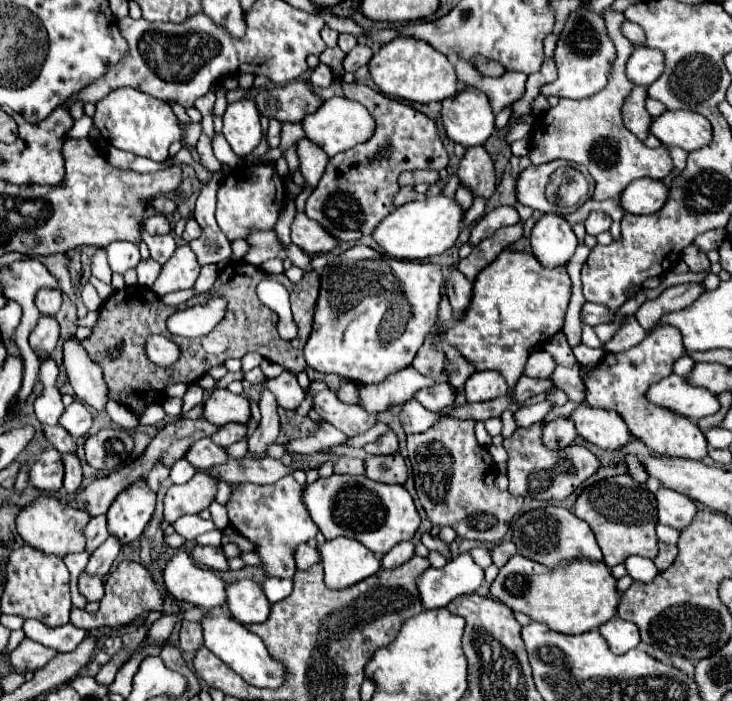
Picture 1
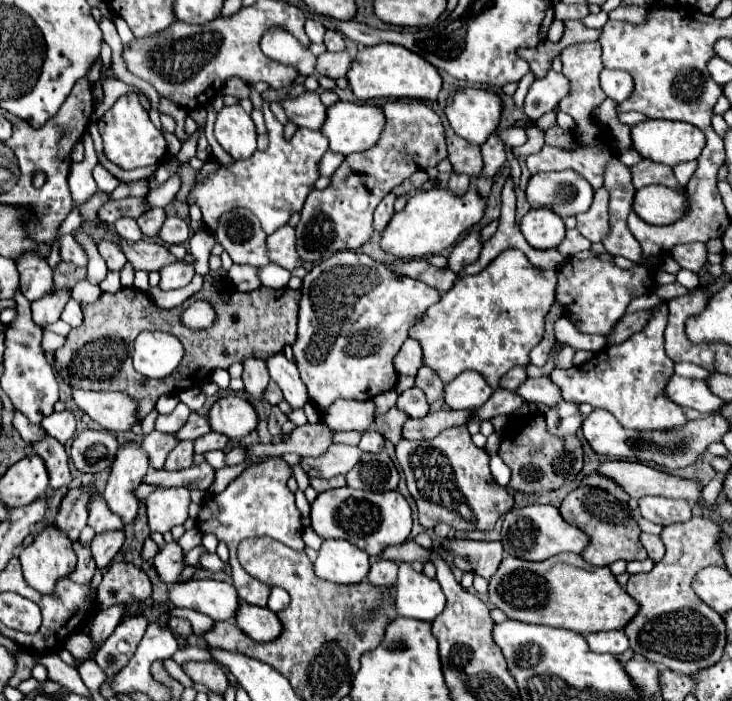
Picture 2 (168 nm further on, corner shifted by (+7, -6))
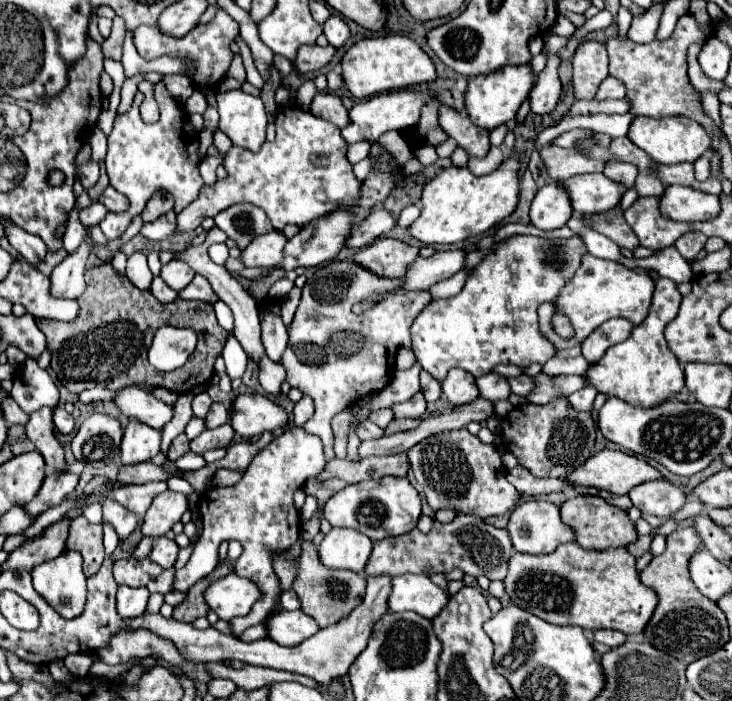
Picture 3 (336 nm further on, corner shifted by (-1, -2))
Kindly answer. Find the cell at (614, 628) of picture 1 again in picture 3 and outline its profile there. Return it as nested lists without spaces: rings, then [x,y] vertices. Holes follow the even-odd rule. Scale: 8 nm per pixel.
[[[594,631],[594,639],[598,643],[604,643],[608,647],[620,647],[626,643],[626,635],[620,631]]]

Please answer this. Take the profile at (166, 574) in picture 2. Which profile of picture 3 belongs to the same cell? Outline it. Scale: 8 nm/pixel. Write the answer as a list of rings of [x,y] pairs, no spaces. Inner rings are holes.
[[[160,537],[160,539],[154,541],[150,559],[152,559],[154,563],[158,563],[162,569],[170,569],[170,567],[174,567],[176,557],[178,557],[178,545],[176,545],[174,539]]]

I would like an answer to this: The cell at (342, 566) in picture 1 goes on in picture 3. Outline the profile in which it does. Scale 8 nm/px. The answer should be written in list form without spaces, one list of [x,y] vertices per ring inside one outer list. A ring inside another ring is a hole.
[[[334,527],[320,543],[318,553],[322,565],[328,569],[348,569],[360,573],[372,553],[372,541],[354,529]]]

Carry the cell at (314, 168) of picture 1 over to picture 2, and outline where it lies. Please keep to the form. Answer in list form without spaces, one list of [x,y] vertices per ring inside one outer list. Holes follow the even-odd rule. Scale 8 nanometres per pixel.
[[[328,151],[328,153],[322,157],[322,161],[320,161],[320,173],[322,173],[322,175],[332,175],[332,173],[340,167],[342,161],[344,161],[344,155]]]

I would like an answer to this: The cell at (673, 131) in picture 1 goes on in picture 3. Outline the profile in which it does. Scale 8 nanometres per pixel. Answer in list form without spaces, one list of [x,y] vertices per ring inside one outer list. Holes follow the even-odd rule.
[[[634,117],[628,137],[634,145],[644,149],[652,161],[656,163],[682,163],[682,161],[696,161],[710,149],[710,135],[706,129],[688,119],[688,117],[662,117],[662,119],[652,119],[652,117]]]

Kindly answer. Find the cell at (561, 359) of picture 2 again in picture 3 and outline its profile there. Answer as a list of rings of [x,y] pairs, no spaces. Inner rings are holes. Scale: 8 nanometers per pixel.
[[[516,235],[502,243],[492,255],[488,255],[480,265],[474,267],[470,277],[466,279],[464,289],[448,299],[436,299],[432,305],[420,311],[414,319],[412,331],[412,351],[416,353],[420,365],[432,373],[438,381],[444,381],[450,367],[460,367],[474,377],[490,373],[496,365],[520,365],[528,367],[532,363],[546,363],[556,355],[556,345],[548,341],[538,329],[536,309],[540,303],[554,301],[564,283],[572,277],[574,269],[580,265],[580,257],[586,253],[584,243],[578,237],[572,239],[544,239],[530,235]],[[550,257],[562,257],[562,265],[554,267]]]

